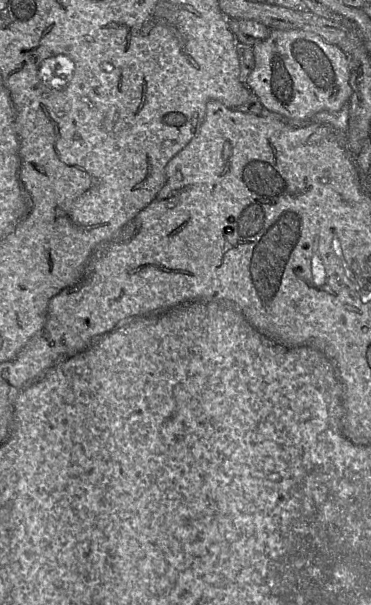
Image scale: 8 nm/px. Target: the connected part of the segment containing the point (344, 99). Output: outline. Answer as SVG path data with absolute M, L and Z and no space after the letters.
M271 30L269 37L253 46L255 65L245 85L268 111L292 120L304 120L327 111L338 112L349 104L352 88L349 84L349 68L346 53L337 45L324 41L320 36L303 30Z

